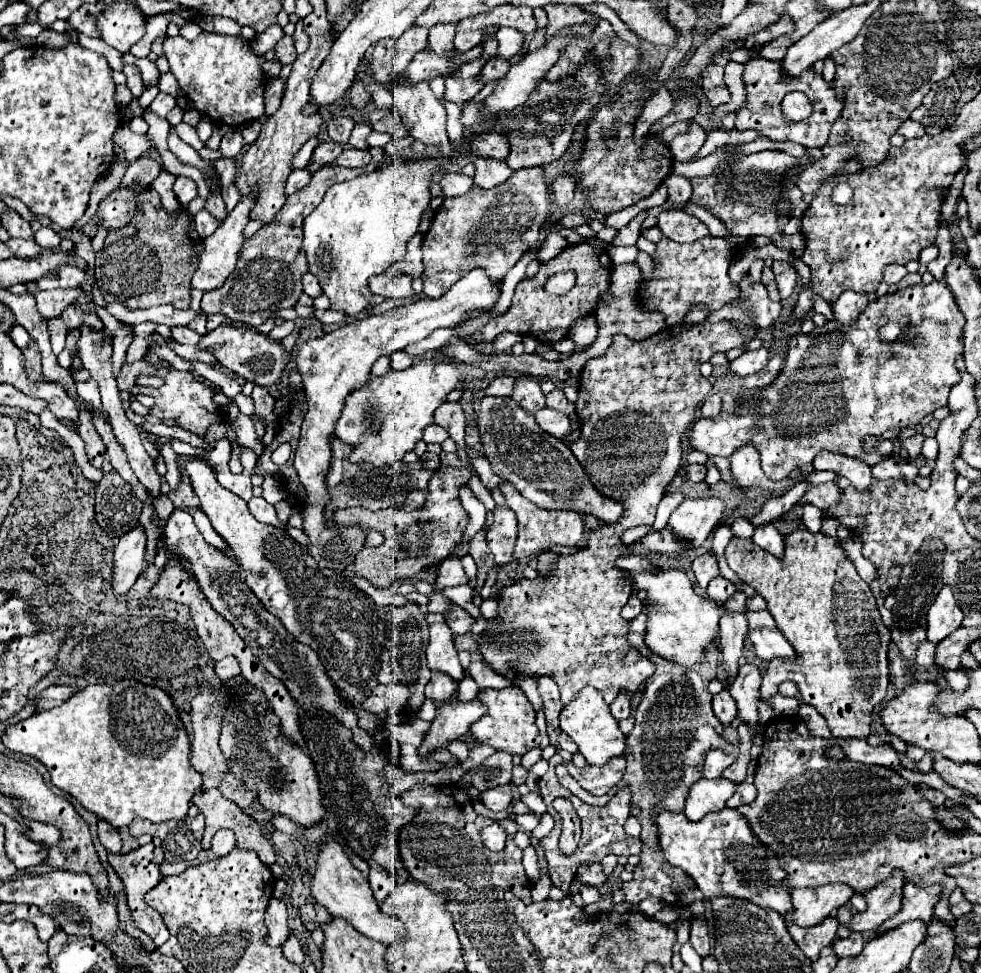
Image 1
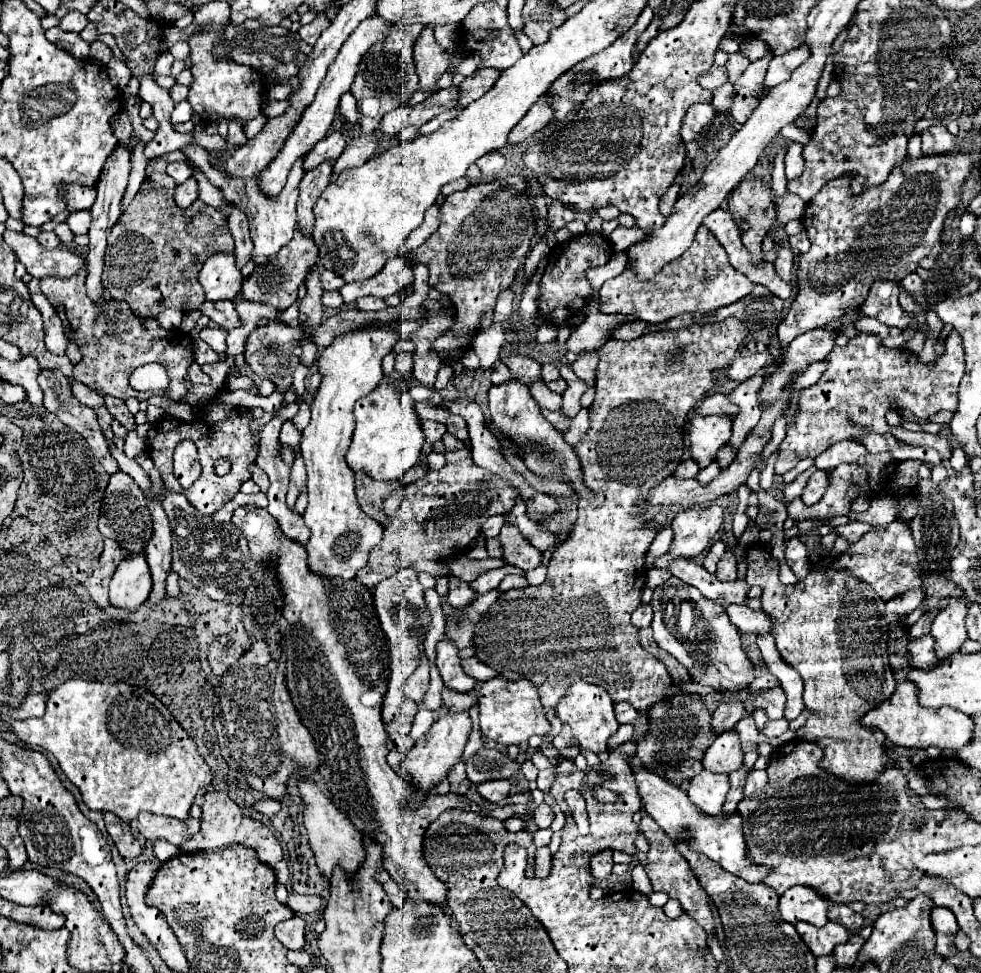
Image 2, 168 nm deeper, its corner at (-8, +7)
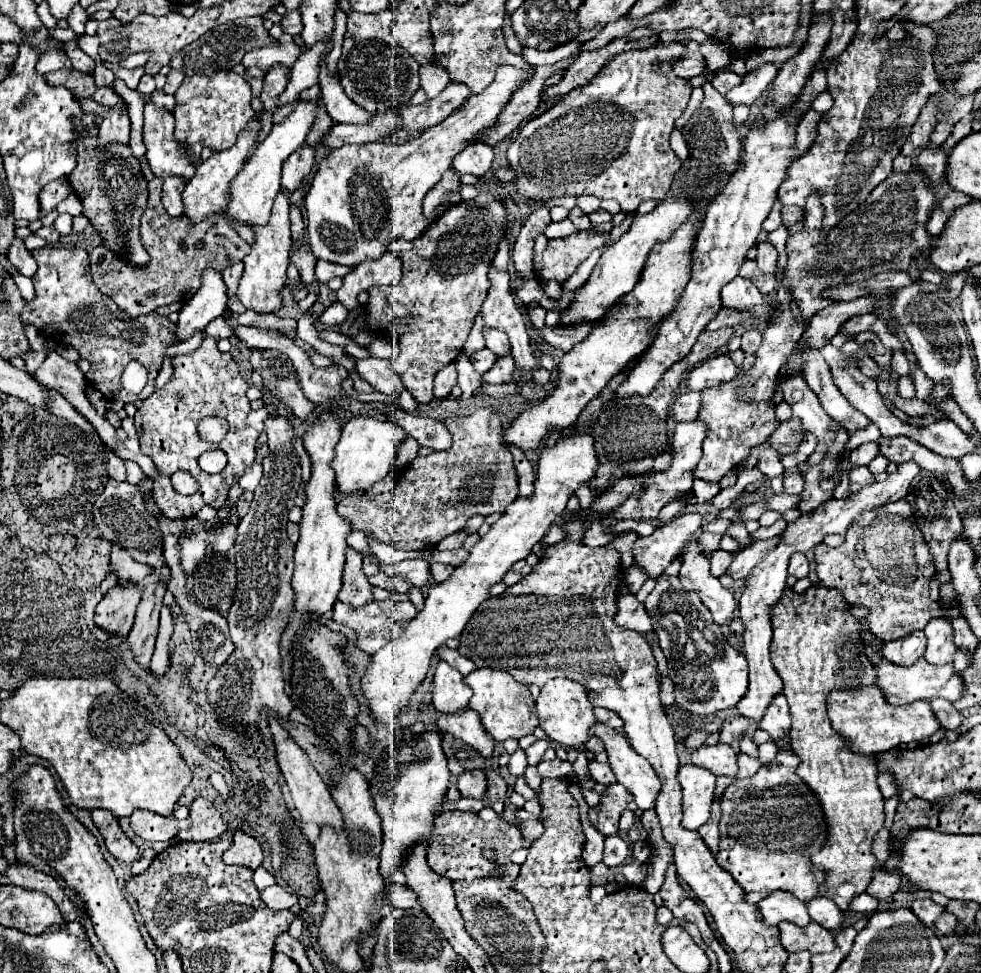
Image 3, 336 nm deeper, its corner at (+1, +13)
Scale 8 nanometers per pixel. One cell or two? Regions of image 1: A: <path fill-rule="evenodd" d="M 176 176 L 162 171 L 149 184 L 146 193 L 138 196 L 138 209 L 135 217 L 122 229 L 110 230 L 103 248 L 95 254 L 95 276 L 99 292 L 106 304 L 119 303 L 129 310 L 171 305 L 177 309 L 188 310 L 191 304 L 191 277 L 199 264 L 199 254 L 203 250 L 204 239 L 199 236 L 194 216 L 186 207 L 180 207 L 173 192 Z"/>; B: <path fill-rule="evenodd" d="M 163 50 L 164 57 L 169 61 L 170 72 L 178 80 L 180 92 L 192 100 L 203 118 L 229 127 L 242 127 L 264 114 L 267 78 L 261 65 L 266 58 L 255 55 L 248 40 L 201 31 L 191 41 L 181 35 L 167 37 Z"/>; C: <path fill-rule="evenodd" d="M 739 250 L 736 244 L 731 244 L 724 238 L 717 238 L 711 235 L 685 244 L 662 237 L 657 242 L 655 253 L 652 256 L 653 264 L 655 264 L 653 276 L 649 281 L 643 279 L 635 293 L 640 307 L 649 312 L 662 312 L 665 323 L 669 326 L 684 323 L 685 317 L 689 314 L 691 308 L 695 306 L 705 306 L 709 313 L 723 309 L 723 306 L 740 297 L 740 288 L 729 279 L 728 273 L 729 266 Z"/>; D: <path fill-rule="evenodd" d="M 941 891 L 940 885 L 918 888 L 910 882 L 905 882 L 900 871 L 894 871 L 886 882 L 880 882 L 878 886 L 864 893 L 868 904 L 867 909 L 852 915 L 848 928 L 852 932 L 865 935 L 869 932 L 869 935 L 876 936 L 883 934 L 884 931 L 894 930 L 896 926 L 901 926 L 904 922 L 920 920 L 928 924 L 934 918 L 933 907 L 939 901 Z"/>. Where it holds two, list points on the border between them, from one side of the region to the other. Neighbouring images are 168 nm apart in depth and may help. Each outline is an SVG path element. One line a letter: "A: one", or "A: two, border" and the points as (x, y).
A: two, border (149, 187), (151, 186), (158, 194), (163, 208), (168, 213), (172, 215), (181, 208)
B: one
C: one
D: two, border (905, 882), (902, 885), (898, 911), (891, 915), (873, 934)

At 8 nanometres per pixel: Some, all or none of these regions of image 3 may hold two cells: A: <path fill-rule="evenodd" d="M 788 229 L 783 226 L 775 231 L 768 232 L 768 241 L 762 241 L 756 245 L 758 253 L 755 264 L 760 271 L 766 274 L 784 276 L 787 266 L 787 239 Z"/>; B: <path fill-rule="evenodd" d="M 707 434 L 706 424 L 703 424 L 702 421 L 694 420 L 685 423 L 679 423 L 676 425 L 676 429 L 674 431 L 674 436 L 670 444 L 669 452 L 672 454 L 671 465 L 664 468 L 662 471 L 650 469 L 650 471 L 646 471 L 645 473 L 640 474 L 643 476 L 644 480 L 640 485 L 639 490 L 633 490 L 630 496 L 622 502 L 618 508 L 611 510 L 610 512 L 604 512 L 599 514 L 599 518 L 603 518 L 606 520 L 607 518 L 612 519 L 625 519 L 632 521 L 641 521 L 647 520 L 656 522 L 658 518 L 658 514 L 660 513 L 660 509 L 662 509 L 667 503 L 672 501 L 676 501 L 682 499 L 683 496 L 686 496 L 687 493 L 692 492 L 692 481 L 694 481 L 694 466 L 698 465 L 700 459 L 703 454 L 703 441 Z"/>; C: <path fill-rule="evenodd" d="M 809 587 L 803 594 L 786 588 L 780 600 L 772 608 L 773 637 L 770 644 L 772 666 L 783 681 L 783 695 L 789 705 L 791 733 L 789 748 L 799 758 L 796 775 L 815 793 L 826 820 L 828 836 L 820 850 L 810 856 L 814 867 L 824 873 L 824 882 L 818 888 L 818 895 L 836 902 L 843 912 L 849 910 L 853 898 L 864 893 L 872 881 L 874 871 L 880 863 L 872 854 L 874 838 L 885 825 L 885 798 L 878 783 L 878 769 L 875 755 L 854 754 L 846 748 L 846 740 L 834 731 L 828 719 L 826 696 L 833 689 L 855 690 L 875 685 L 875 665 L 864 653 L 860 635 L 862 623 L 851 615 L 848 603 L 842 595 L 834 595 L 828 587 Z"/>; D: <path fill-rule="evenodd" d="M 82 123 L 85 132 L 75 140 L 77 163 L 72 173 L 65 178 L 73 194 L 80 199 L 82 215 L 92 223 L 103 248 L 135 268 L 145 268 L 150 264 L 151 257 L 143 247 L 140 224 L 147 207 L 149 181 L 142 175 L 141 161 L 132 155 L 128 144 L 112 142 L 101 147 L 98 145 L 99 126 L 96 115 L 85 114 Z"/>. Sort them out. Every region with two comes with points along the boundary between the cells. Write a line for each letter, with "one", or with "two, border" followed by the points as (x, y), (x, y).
A: two, border (769, 241), (776, 252), (775, 270), (777, 273)
B: one
C: one
D: one

